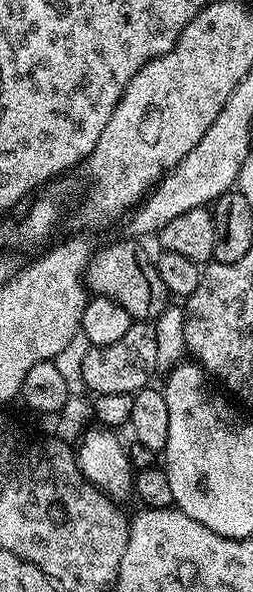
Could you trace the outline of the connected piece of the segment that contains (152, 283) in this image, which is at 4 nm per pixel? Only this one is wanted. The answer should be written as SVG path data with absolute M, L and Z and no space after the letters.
M129 240L106 245L91 256L84 278L86 287L93 296L107 297L120 303L134 321L153 322L154 317L165 311L168 294L158 272L152 271L151 262L149 265L145 255L138 250L139 242Z

